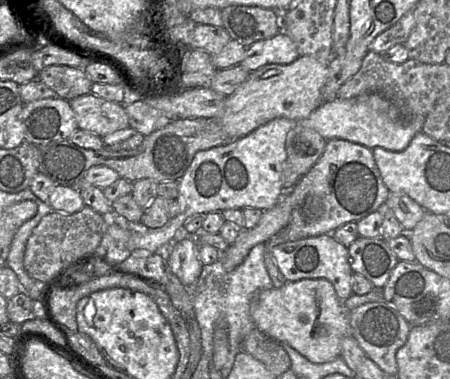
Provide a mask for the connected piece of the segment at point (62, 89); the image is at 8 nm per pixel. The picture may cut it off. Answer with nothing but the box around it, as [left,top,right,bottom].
[37,65,92,101]

